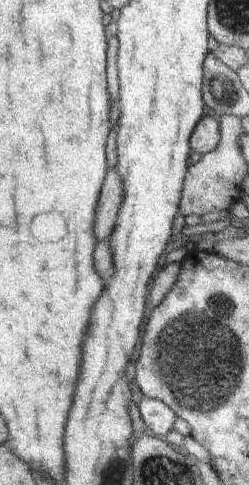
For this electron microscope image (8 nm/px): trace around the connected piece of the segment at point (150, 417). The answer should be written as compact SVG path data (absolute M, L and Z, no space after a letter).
M144 397L139 404L139 411L145 427L154 435L165 437L173 429L177 415L160 400Z

